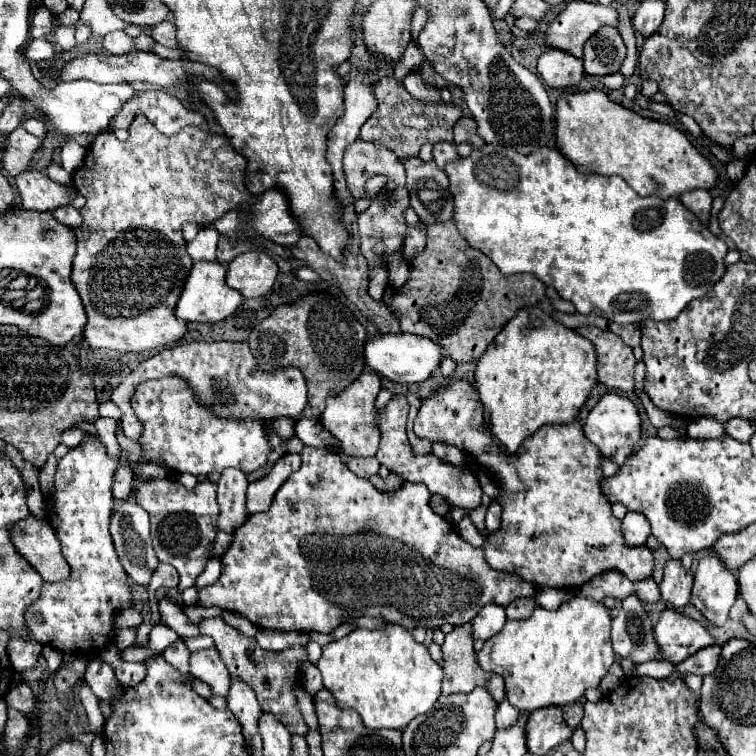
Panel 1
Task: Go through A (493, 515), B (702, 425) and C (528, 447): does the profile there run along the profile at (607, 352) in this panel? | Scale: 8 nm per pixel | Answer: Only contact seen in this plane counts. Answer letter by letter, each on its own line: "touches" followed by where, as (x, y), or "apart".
A: apart
B: apart
C: apart

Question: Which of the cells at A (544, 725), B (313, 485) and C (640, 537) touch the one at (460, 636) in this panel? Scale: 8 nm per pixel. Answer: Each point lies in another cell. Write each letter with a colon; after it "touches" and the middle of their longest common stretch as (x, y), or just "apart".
A: apart
B: touches (462, 624)
C: apart

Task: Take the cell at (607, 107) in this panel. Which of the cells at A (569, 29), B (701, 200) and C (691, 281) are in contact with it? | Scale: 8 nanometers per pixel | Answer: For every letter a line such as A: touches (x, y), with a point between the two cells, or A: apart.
A: apart
B: touches (694, 189)
C: touches (613, 175)

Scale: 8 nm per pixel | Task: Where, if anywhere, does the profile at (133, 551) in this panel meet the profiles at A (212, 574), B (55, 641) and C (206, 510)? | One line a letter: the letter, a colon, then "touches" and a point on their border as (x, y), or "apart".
A: apart
B: touches (113, 542)
C: touches (150, 526)

